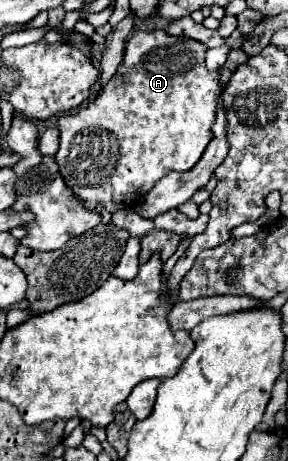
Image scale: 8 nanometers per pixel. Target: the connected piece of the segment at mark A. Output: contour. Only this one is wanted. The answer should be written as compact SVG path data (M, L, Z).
M136 31L126 41L118 73L100 89L98 97L88 105L78 107L78 111L58 117L60 149L56 161L66 185L86 201L86 205L108 213L134 207L160 177L170 171L188 171L198 163L212 139L212 123L216 121L216 105L222 89L220 73L248 61L248 55L242 49L232 49L224 67L208 71L204 65L206 49L208 47L200 41L172 37L166 31Z

